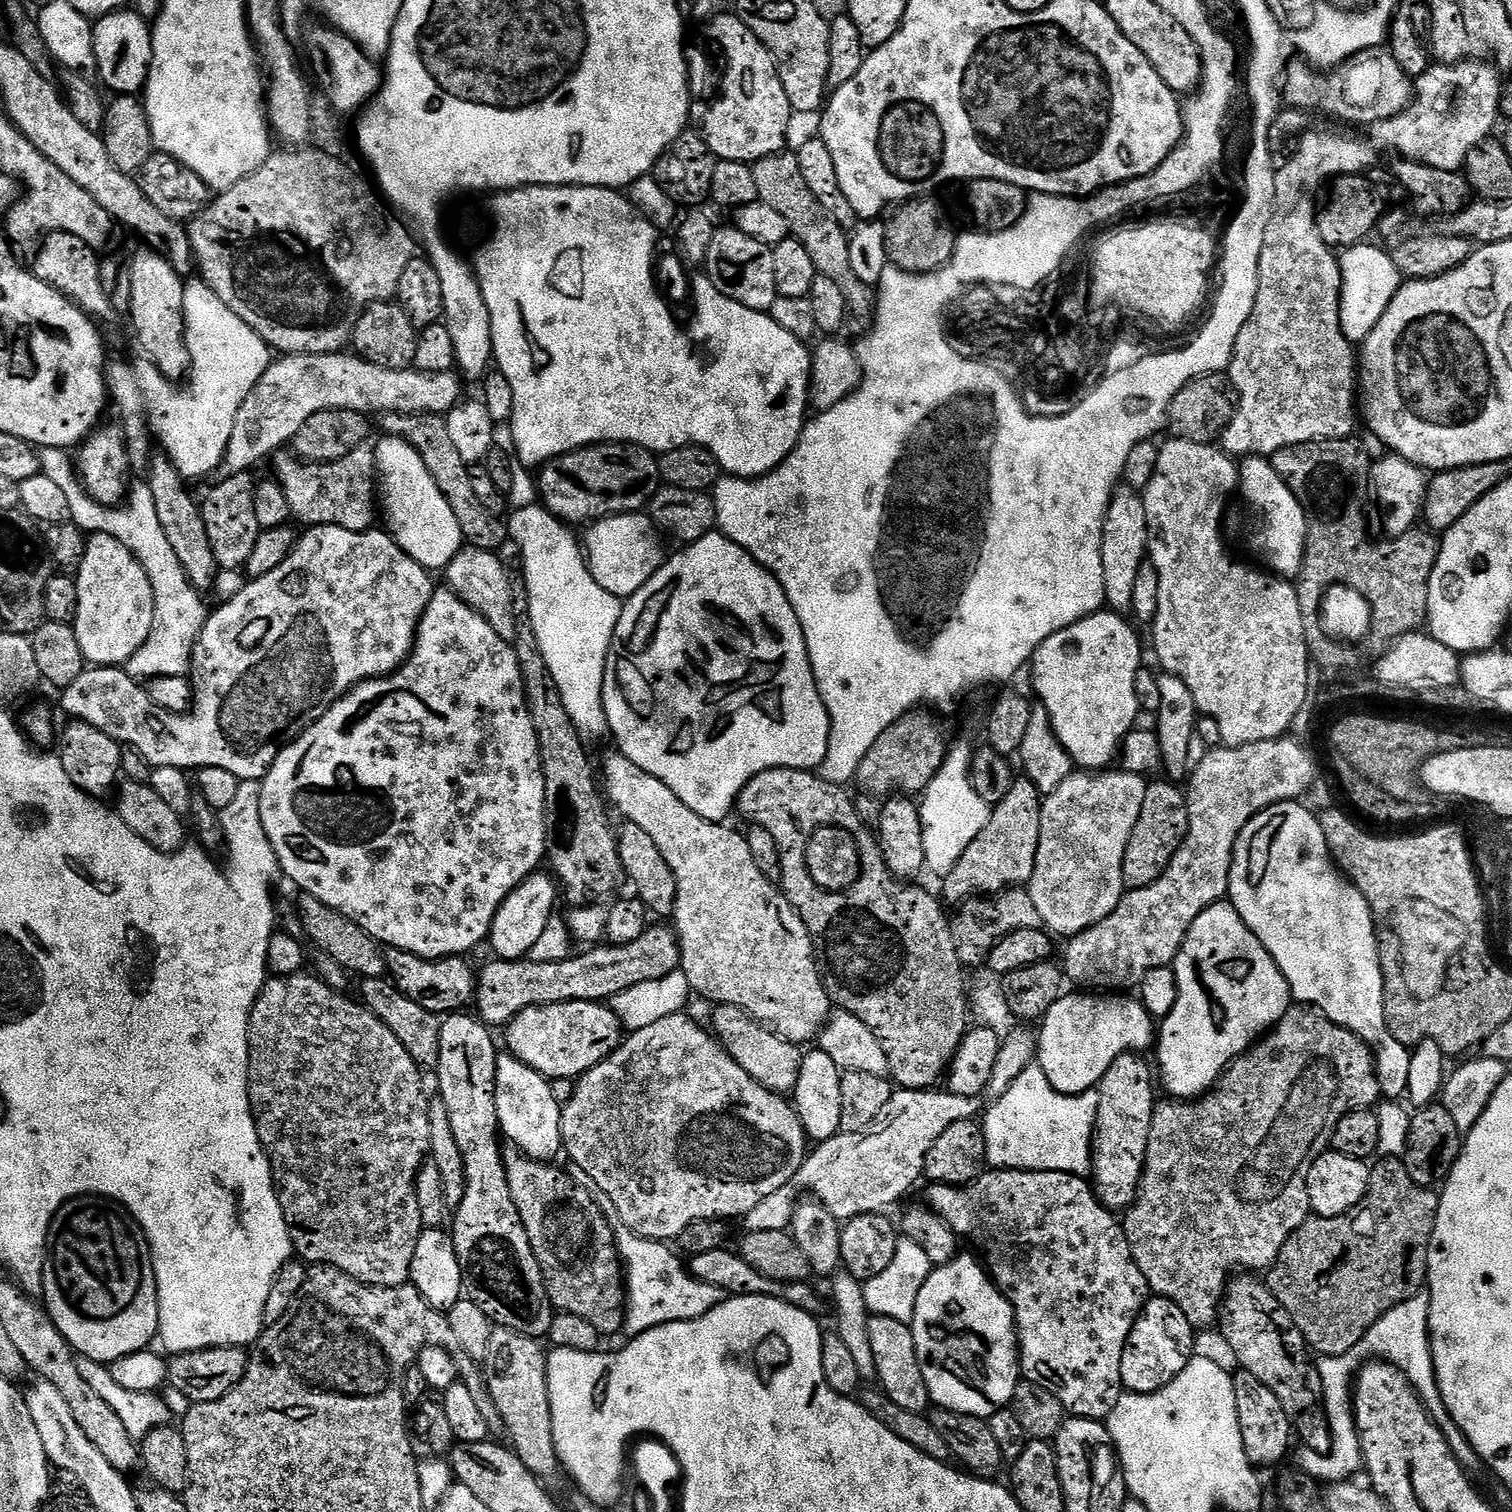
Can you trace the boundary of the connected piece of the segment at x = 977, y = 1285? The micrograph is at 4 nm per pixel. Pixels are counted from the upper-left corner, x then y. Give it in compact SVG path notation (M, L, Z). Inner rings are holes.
M957 1254L944 1265L933 1267L930 1278L926 1278L926 1286L918 1290L918 1302L914 1306L910 1327L914 1334L914 1346L918 1350L918 1366L922 1366L922 1378L926 1378L929 1401L948 1412L987 1420L995 1412L1011 1405L1022 1373L1018 1363L1014 1310L993 1284L985 1265L975 1255L972 1256Z

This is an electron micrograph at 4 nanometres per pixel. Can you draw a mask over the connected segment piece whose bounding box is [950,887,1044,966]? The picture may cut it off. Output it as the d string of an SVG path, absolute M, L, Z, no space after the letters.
M1023 887L1009 888L1007 892L993 895L991 898L973 898L959 905L957 916L951 917L954 950L958 950L960 963L983 965L987 961L990 950L998 946L998 942L1006 934L1014 934L1014 930L1030 930L1044 928L1042 918L1038 914L1034 902L1028 897Z

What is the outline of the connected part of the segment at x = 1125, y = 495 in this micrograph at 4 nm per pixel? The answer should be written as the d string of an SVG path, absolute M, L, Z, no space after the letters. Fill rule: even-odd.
M1117 487L1104 519L1102 534L1102 574L1104 575L1104 599L1109 609L1121 614L1132 607L1134 582L1139 567L1148 556L1148 523L1143 495L1135 488Z

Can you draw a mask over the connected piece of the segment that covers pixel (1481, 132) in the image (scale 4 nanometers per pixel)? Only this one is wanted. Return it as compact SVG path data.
M1463 60L1461 64L1441 64L1433 63L1426 71L1415 77L1414 95L1412 103L1408 105L1406 111L1390 118L1386 122L1378 122L1367 129L1368 140L1359 140L1356 136L1343 136L1340 132L1312 132L1308 130L1303 133L1300 145L1296 148L1296 153L1283 165L1276 169L1276 202L1272 210L1272 217L1266 226L1266 238L1262 238L1262 258L1258 262L1258 298L1254 298L1254 310L1242 326L1242 334L1238 334L1238 342L1232 351L1232 360L1228 363L1226 375L1236 387L1236 399L1238 407L1236 416L1224 429L1222 437L1223 451L1233 458L1243 458L1245 456L1271 457L1273 452L1282 450L1286 446L1295 444L1309 444L1315 440L1347 440L1353 434L1352 427L1358 424L1358 352L1357 349L1342 334L1340 325L1340 291L1342 290L1342 274L1340 273L1340 261L1337 253L1329 248L1326 242L1322 242L1322 234L1318 234L1316 225L1316 214L1318 211L1318 200L1316 195L1320 192L1320 187L1327 185L1329 181L1337 176L1355 176L1369 171L1377 162L1376 152L1384 152L1389 148L1392 152L1397 152L1397 157L1422 162L1426 166L1434 166L1438 170L1450 170L1460 172L1463 169L1466 158L1474 146L1481 144L1483 140L1489 139L1493 135L1492 127L1496 124L1496 116L1501 115L1500 93L1502 91L1502 76L1491 63L1482 60Z

